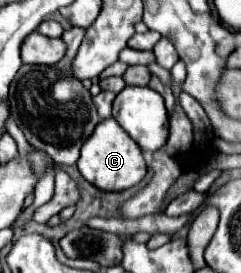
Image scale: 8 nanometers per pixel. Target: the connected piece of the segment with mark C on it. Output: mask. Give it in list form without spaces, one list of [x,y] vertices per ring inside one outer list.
[[[113,118],[101,120],[97,124],[91,138],[87,138],[87,142],[83,144],[81,156],[77,160],[77,168],[87,182],[91,182],[97,188],[107,190],[107,192],[119,192],[119,190],[131,188],[131,186],[139,184],[147,174],[147,166],[145,166],[141,148],[137,146],[135,140],[129,138],[129,134]]]

